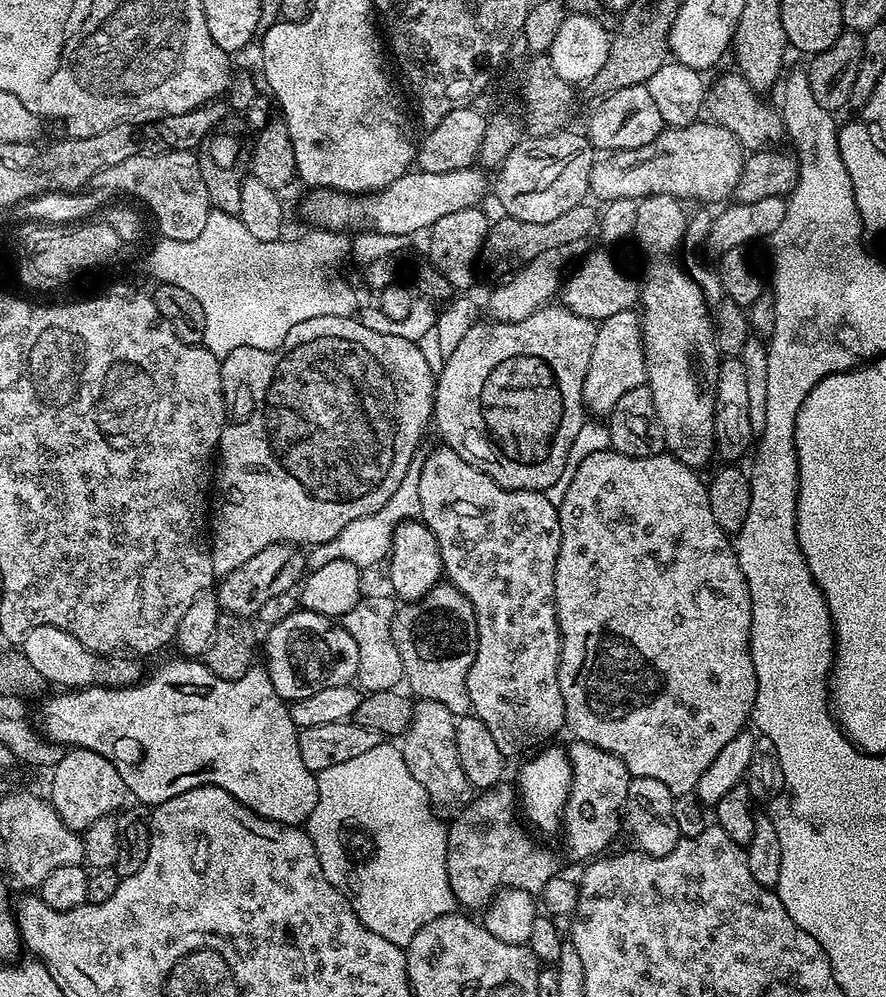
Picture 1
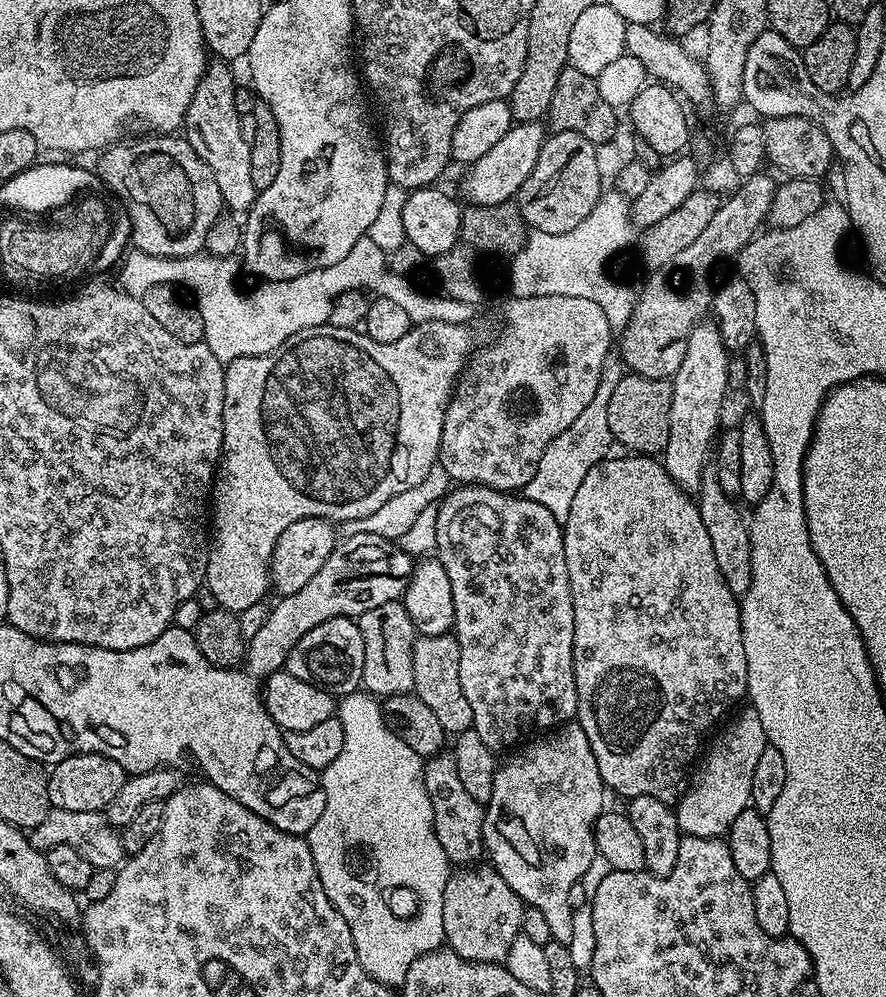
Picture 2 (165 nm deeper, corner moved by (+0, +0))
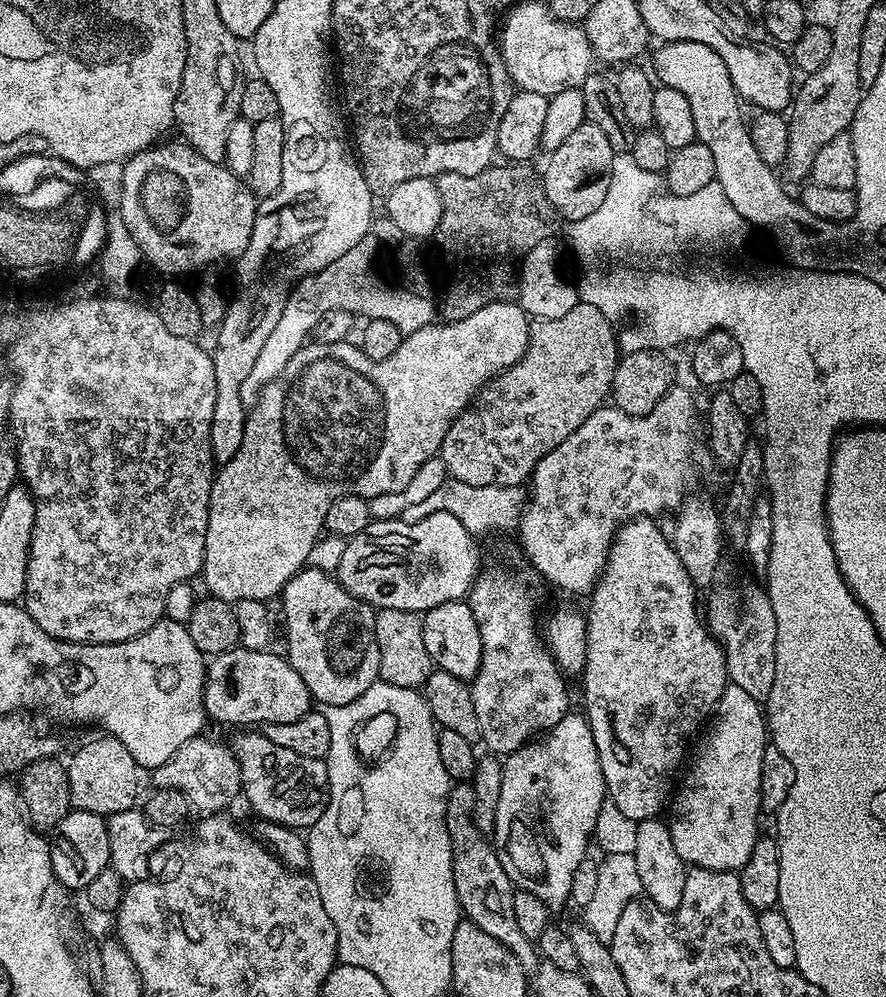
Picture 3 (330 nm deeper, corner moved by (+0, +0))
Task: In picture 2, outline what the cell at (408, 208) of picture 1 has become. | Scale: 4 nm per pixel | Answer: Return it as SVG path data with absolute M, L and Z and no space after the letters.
M513 123L506 134L502 134L495 146L490 146L482 158L467 165L464 176L464 196L468 204L478 206L498 206L509 203L520 192L520 188L530 178L530 170L534 170L534 162L538 162L538 154L546 139L546 128L543 123Z

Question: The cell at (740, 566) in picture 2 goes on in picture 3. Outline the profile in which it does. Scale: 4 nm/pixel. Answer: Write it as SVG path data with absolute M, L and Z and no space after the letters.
M728 580L721 586L720 592L713 591L712 609L706 612L711 631L724 647L726 670L729 681L750 694L750 698L761 702L767 701L770 690L774 686L774 658L776 657L776 623L774 610L770 606L770 598L763 583L755 584L752 580Z

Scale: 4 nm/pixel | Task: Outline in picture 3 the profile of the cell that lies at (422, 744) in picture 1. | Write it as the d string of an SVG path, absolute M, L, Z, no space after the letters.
M456 782L448 792L448 801L444 811L446 830L450 834L450 850L452 851L452 877L454 890L460 903L461 913L471 924L480 930L486 930L490 938L498 938L518 958L525 970L535 969L538 963L538 952L533 941L518 930L518 922L514 919L514 885L506 878L506 870L502 870L502 862L498 862L498 854L489 837L483 836L474 826L474 790L471 783Z

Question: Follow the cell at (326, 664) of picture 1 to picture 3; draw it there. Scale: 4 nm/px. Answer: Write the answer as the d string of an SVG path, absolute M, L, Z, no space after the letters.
M305 566L290 582L282 593L284 600L284 632L288 635L288 663L302 674L302 682L310 690L313 701L324 703L324 706L334 704L349 704L354 702L370 685L377 683L380 674L380 655L378 642L374 634L376 612L371 604L363 604L358 598L351 596L345 588L341 588L335 575L323 572L320 568Z

